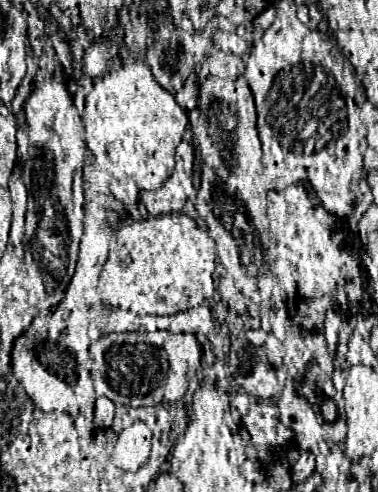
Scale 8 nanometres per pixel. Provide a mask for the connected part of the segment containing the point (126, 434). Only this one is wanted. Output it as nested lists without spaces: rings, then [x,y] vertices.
[[[134,421],[132,425],[126,425],[112,445],[112,461],[120,469],[138,469],[148,461],[150,457],[150,445],[152,445],[152,431],[144,421]]]

